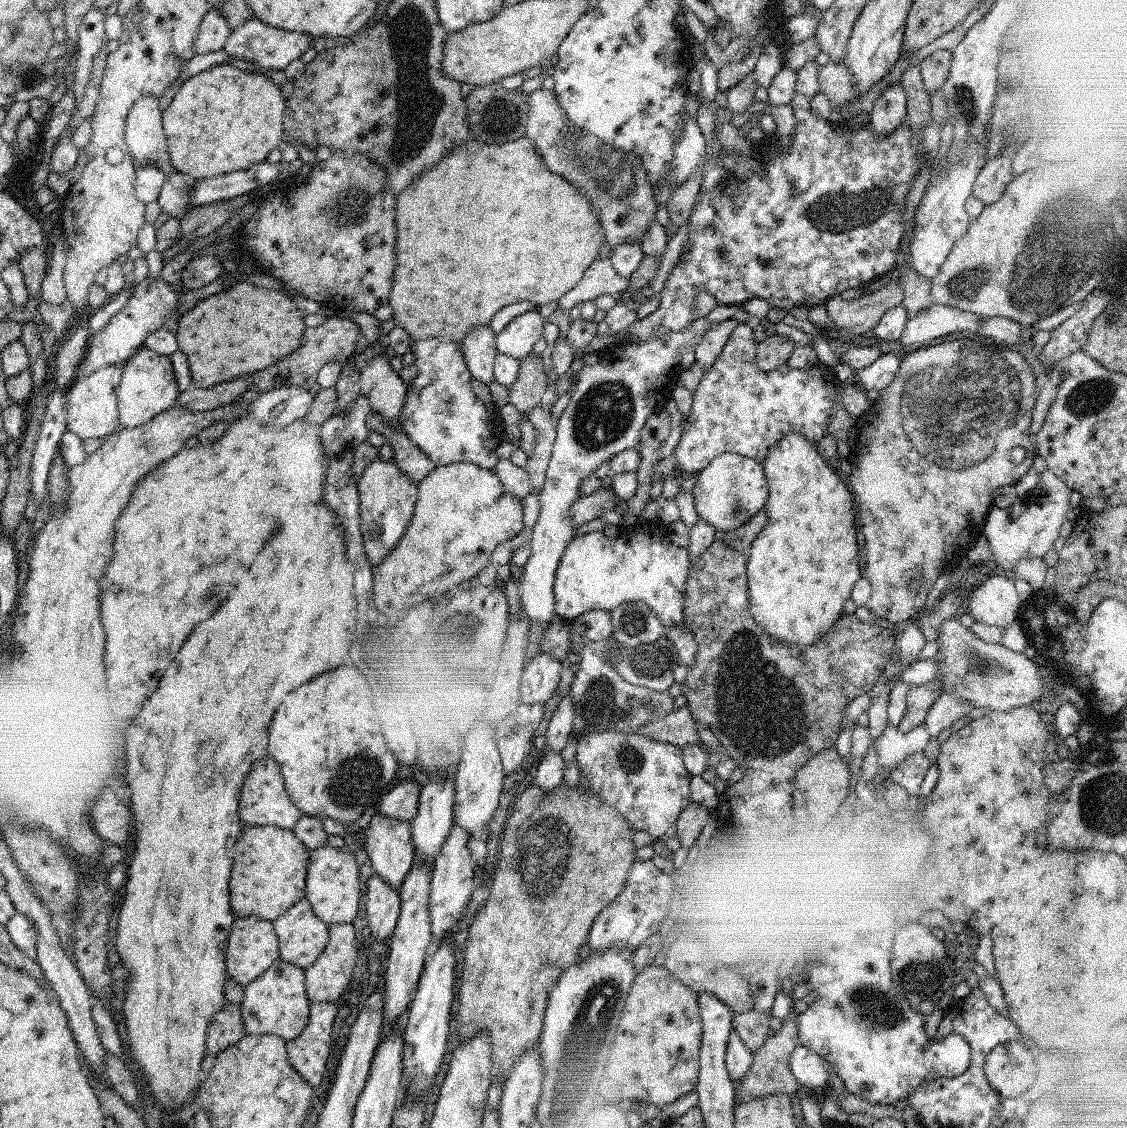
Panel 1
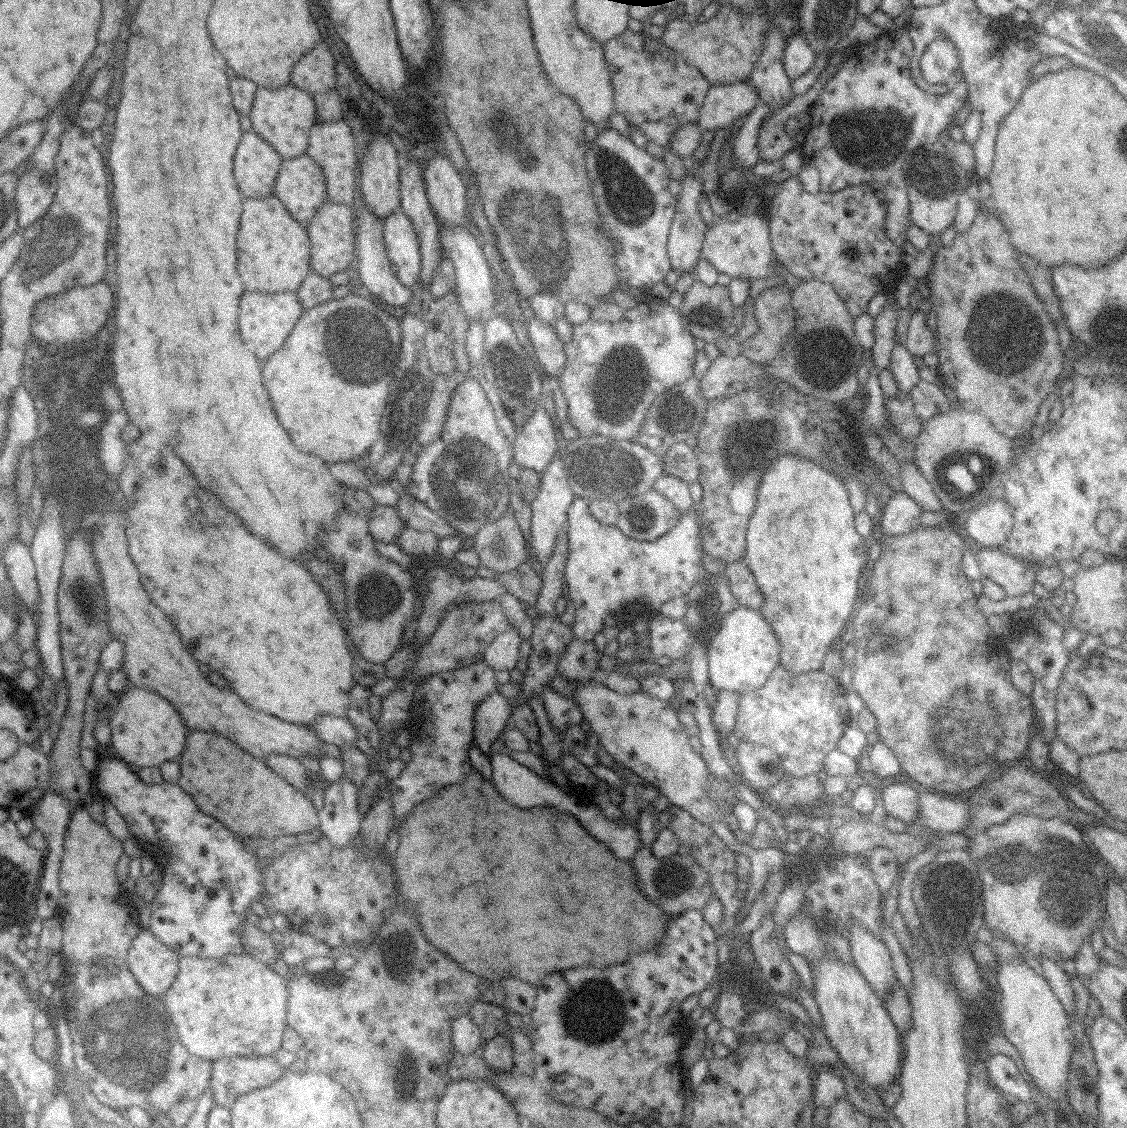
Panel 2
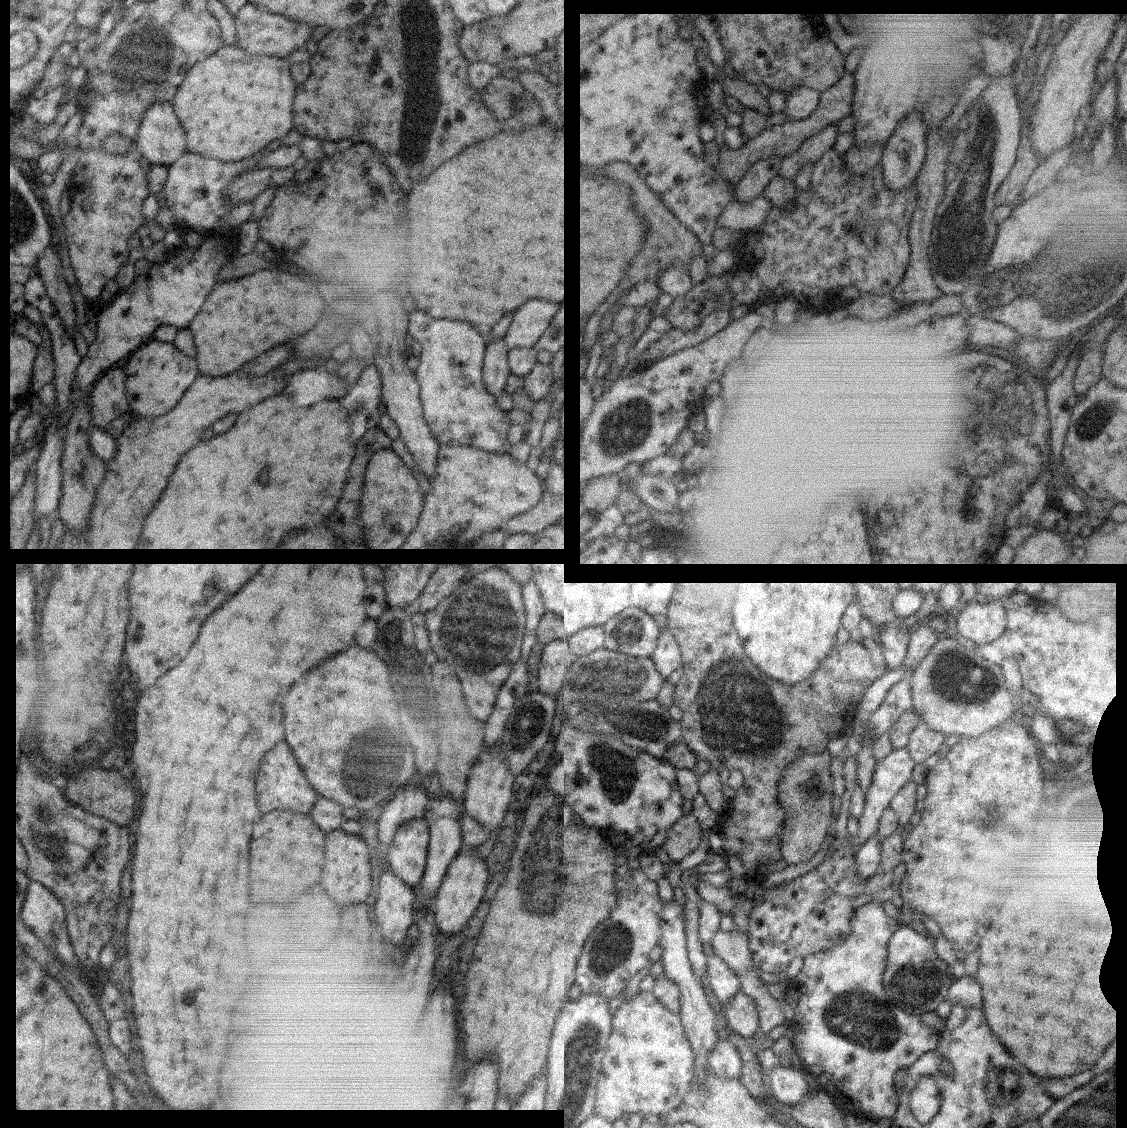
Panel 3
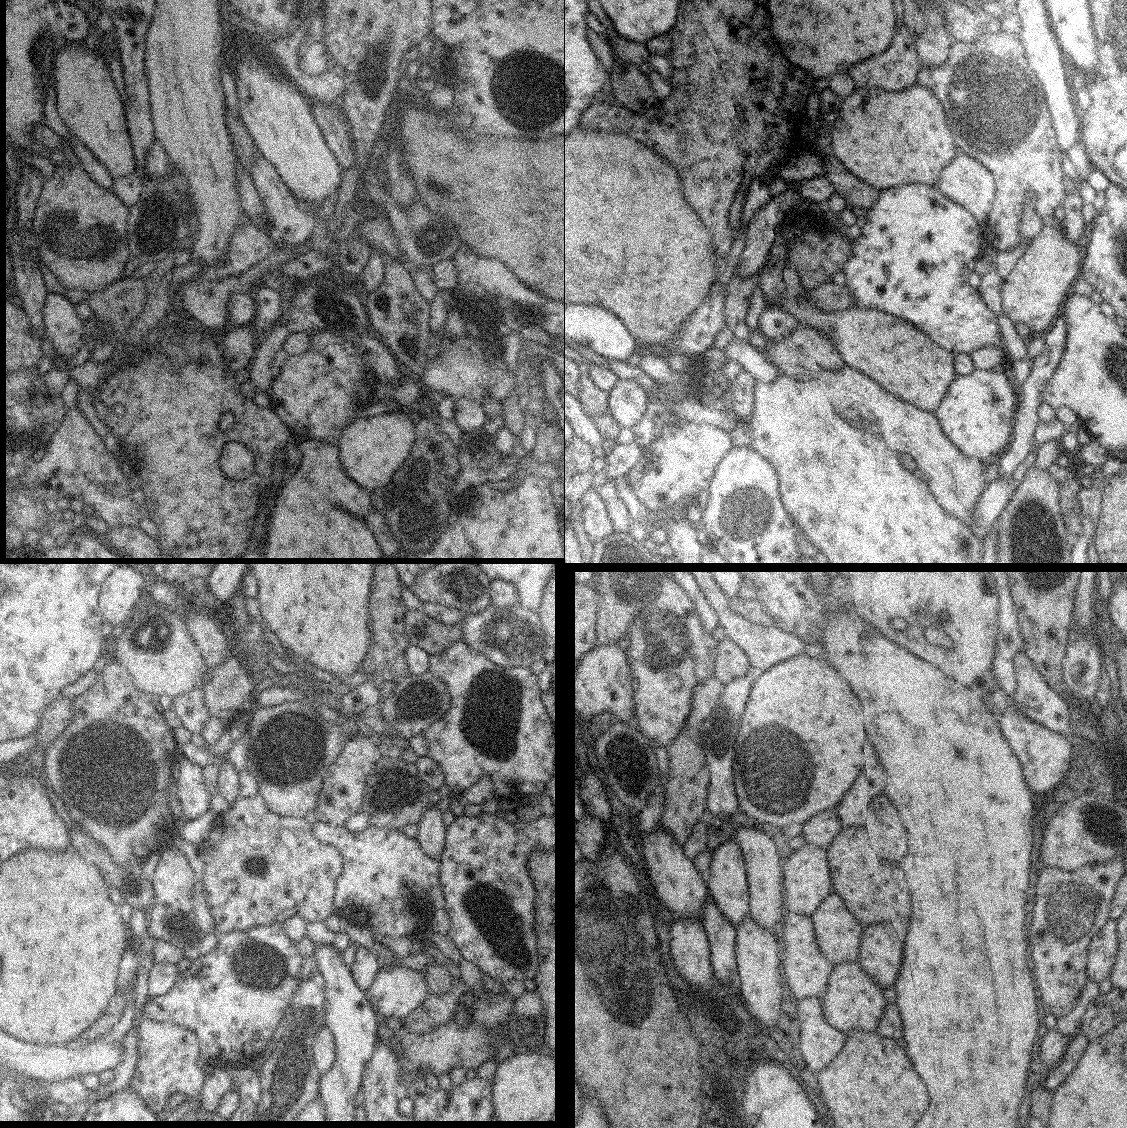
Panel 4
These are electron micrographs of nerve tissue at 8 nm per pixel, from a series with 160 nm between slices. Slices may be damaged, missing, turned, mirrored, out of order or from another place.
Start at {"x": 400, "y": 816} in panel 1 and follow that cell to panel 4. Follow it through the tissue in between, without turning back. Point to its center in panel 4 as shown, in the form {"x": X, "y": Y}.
{"x": 761, "y": 858}

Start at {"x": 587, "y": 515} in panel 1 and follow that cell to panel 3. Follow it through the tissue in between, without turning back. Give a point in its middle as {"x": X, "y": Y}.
{"x": 553, "y": 509}

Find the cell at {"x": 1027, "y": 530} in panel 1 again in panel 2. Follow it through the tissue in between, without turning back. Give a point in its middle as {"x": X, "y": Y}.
{"x": 1017, "y": 577}

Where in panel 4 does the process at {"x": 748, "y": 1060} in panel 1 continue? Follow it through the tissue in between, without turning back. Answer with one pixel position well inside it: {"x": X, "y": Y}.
{"x": 396, "y": 991}

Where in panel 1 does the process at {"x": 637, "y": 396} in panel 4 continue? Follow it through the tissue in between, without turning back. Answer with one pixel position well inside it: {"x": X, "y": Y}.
{"x": 479, "y": 349}

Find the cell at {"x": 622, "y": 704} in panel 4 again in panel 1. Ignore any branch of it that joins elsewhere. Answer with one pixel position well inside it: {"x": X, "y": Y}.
{"x": 541, "y": 676}

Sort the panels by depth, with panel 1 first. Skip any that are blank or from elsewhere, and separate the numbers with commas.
1, 3, 2, 4

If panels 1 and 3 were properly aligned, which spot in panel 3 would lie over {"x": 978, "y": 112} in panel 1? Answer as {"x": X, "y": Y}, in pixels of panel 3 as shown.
{"x": 994, "y": 125}

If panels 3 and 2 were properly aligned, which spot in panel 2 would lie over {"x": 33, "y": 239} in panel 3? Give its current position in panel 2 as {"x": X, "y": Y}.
{"x": 20, "y": 869}

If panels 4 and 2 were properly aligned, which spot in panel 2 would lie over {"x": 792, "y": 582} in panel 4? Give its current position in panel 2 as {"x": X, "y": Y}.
{"x": 340, "y": 535}

